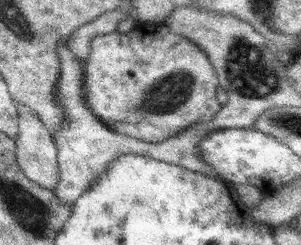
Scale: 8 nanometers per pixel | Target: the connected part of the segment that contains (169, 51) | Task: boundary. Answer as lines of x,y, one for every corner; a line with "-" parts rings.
139,23
138,26
135,26
132,31
126,34
121,34
116,31
94,36
94,38
92,38
92,50
90,50
88,58
84,60
83,70
85,104
92,109
92,112
100,119
100,122
103,122
103,124
113,132
120,132
125,136
130,136
131,138
144,140
146,142
157,143
181,134
195,123
211,121
222,107
216,98
216,89
219,87
219,81
204,51
200,50
200,48
191,40
188,40
186,36
170,32
162,23

